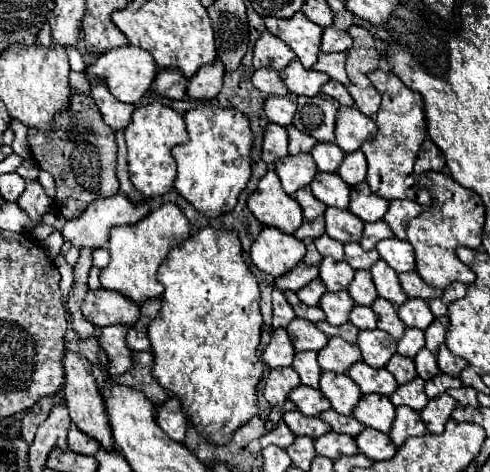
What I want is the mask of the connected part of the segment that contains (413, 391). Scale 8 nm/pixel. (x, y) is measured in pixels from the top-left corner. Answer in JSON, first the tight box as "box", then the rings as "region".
{"box":[389,376,429,412],"region":[[[417,376],[415,380],[399,386],[399,388],[391,394],[389,400],[391,400],[395,406],[405,404],[405,406],[409,406],[409,408],[413,408],[413,410],[419,412],[419,410],[423,410],[425,404],[429,402],[429,398],[425,396],[425,382]]]}

